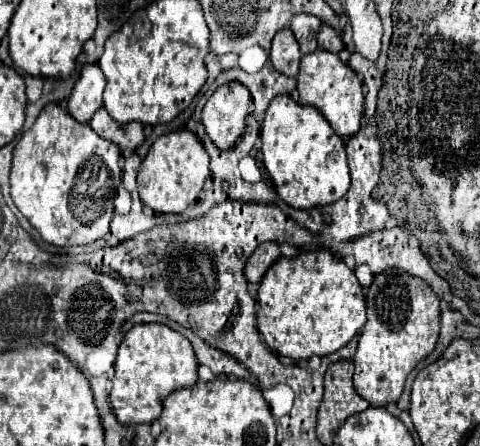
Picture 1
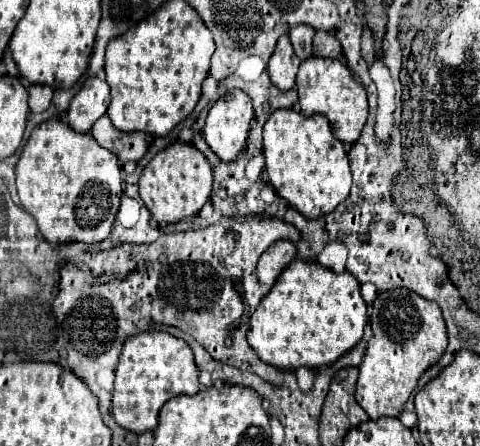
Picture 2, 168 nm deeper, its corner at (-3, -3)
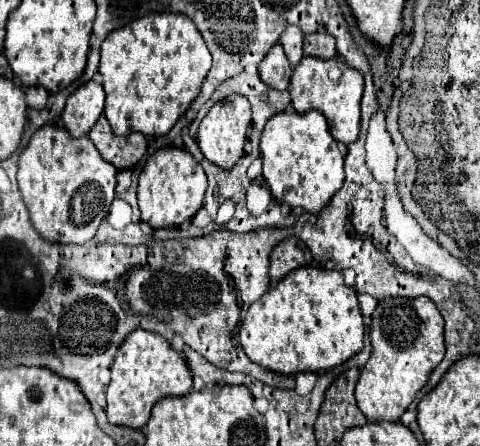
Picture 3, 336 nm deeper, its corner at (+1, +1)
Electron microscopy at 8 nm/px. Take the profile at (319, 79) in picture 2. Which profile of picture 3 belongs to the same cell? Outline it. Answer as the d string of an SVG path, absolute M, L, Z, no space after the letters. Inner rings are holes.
M303 57L301 63L295 67L291 77L291 103L297 113L307 113L317 109L325 115L331 135L349 145L359 137L359 121L361 121L361 95L363 95L363 77L357 69L349 67L341 59L317 59L317 57Z

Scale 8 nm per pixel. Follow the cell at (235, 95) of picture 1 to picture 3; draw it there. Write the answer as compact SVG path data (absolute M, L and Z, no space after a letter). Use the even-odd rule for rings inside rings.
M229 95L225 101L215 103L213 109L207 113L207 117L201 121L199 133L197 133L197 143L199 143L199 149L205 155L205 159L225 171L231 169L245 155L243 145L247 141L249 125L251 125L251 109L249 109L249 101L245 101L245 97Z

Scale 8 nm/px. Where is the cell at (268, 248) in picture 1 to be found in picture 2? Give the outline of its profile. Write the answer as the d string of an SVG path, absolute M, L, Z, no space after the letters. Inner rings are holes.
M291 241L273 243L257 261L257 279L261 285L271 287L279 273L297 257L297 249Z

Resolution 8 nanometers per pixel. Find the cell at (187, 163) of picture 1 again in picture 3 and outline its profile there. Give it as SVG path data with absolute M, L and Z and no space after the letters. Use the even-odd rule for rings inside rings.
M159 149L155 155L151 155L139 175L139 187L137 187L137 199L139 199L139 211L141 221L149 223L153 229L167 229L167 227L179 227L183 221L191 219L201 207L207 191L207 181L201 165L193 161L193 155L185 149Z

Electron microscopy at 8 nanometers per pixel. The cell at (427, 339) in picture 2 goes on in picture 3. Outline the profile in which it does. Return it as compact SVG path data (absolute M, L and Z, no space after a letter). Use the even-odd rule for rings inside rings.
M427 297L385 299L373 313L371 345L371 359L361 369L361 377L355 387L357 405L369 423L399 421L445 355L443 317Z

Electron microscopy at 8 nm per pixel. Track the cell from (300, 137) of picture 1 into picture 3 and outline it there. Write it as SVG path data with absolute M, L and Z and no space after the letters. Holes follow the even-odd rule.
M309 111L303 115L281 113L277 117L271 117L261 135L261 159L263 159L263 177L273 197L279 203L287 203L291 209L319 213L319 209L323 209L329 203L329 199L341 189L345 181L343 153L339 151L339 143L331 137L327 129L327 121L319 111Z

